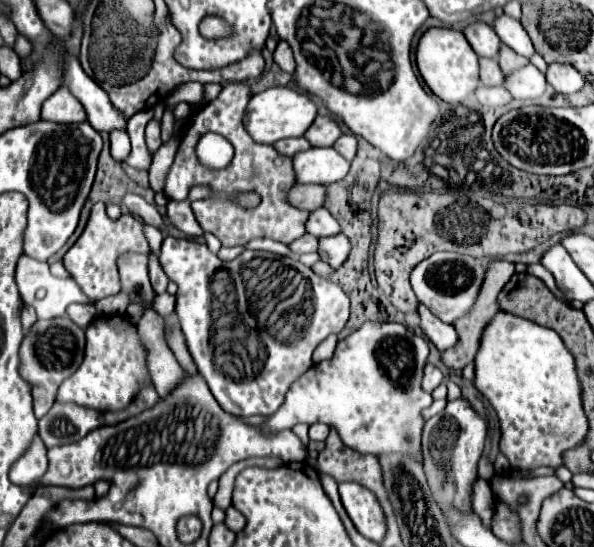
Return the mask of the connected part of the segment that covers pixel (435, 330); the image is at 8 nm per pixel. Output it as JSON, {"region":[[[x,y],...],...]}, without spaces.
{"region":[[[423,304],[417,306],[417,314],[421,318],[421,330],[423,330],[423,334],[437,346],[437,350],[447,350],[447,348],[455,346],[457,334],[455,334],[455,328],[451,324],[441,322]]]}

